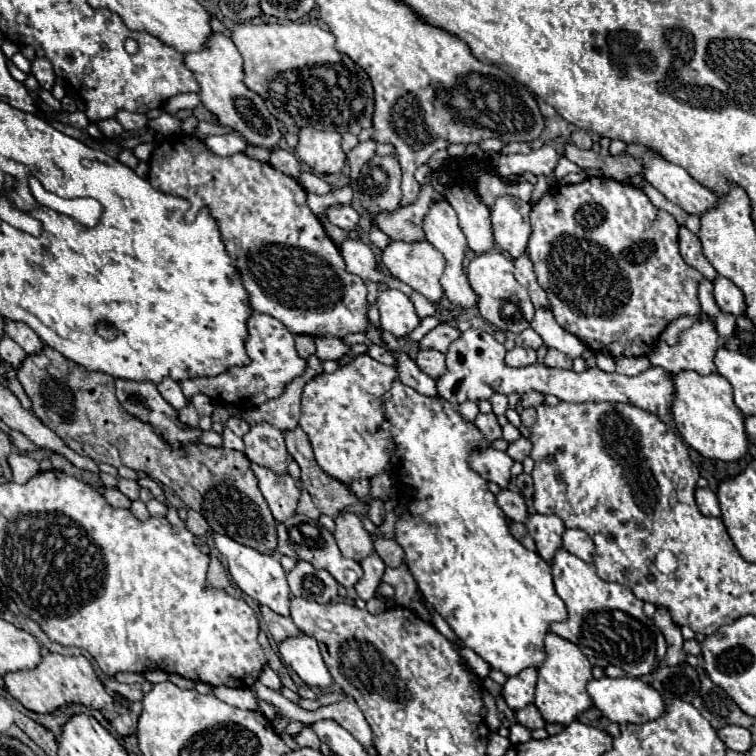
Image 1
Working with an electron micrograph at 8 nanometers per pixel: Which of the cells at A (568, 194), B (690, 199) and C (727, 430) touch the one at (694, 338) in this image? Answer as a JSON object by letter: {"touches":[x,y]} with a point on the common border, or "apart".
{"A":{"touches":[654,347]},"B":"apart","C":{"touches":[696,372]}}

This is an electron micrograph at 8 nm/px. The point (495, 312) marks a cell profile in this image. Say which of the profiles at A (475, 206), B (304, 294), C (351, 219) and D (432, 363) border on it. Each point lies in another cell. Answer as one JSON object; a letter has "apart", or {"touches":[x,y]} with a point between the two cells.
{"A":{"touches":[485,252]},"B":"apart","C":"apart","D":"apart"}

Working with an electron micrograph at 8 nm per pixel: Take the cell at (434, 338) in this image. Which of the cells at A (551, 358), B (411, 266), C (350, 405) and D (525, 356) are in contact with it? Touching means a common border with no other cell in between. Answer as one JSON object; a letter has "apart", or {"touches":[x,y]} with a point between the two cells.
{"A":"apart","B":"apart","C":"apart","D":"apart"}

